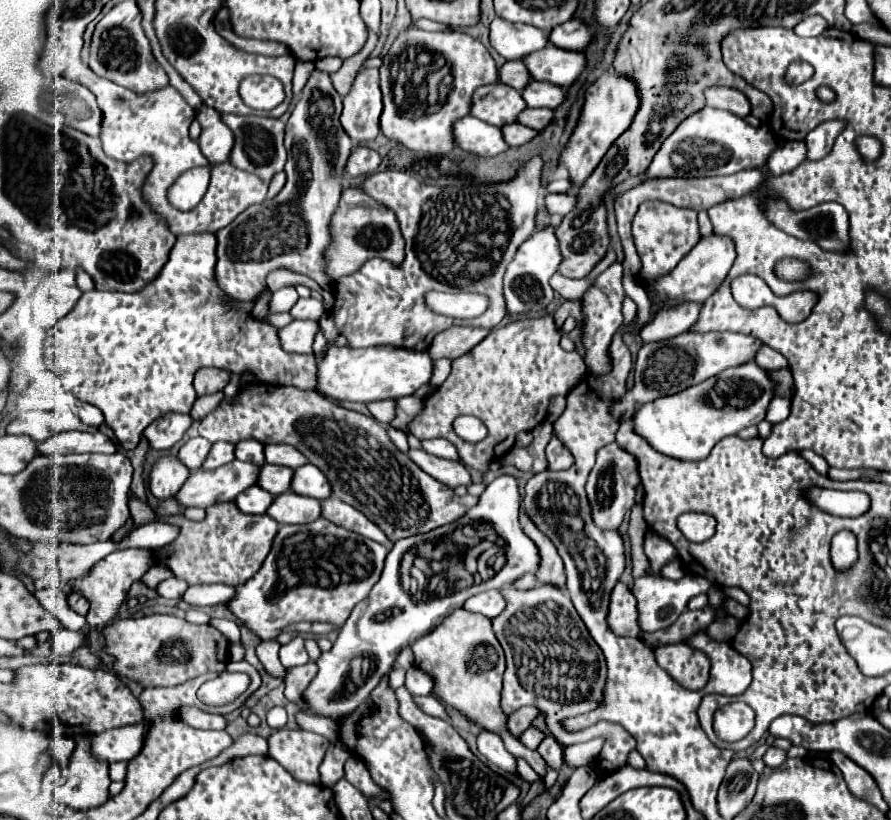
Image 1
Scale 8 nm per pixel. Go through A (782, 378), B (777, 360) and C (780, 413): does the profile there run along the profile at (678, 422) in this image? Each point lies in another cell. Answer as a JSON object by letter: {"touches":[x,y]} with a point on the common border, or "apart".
{"A":{"touches":[771,381]},"B":{"touches":[760,366]},"C":{"touches":[767,408]}}

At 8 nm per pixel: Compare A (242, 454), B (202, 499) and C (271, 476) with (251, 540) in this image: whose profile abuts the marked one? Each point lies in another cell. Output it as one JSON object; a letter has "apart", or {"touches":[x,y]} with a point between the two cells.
{"A":"apart","B":{"touches":[219,503]},"C":"apart"}

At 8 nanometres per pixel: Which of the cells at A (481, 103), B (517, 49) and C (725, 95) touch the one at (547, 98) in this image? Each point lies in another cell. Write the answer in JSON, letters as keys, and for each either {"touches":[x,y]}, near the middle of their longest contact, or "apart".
{"A":{"touches":[523,99]},"B":"apart","C":"apart"}

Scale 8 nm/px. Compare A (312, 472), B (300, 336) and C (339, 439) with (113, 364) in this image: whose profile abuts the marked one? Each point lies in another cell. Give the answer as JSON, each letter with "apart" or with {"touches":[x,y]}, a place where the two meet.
{"A":"apart","B":{"touches":[287,350]},"C":{"touches":[283,385]}}

